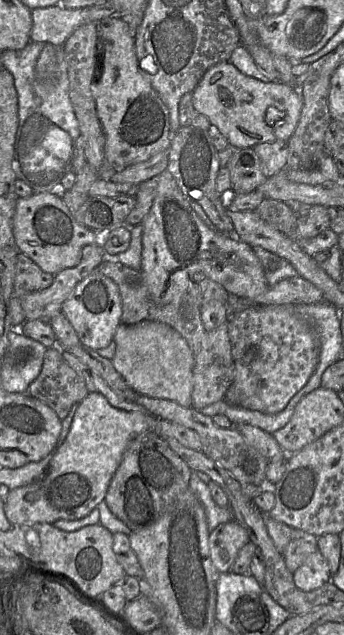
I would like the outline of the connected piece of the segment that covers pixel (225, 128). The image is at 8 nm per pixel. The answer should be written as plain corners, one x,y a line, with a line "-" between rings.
230,62
209,68
192,91
194,109
206,116
235,148
253,148
263,143
288,141
297,128
303,98
297,84
264,82
240,72

